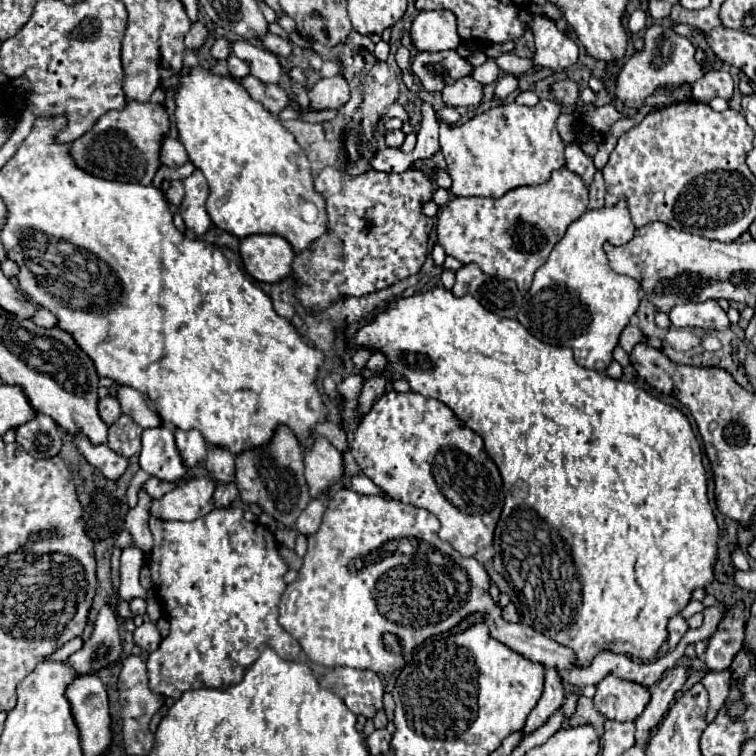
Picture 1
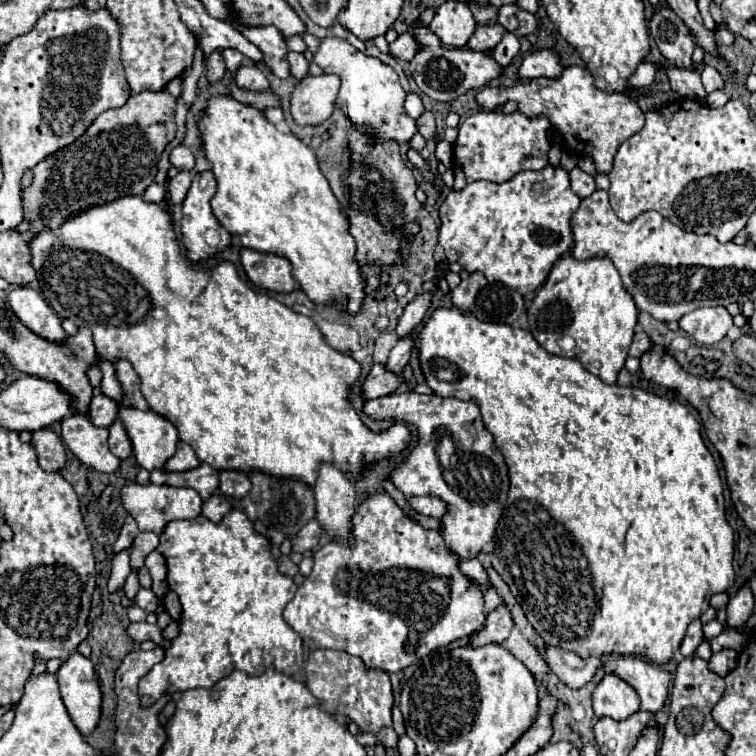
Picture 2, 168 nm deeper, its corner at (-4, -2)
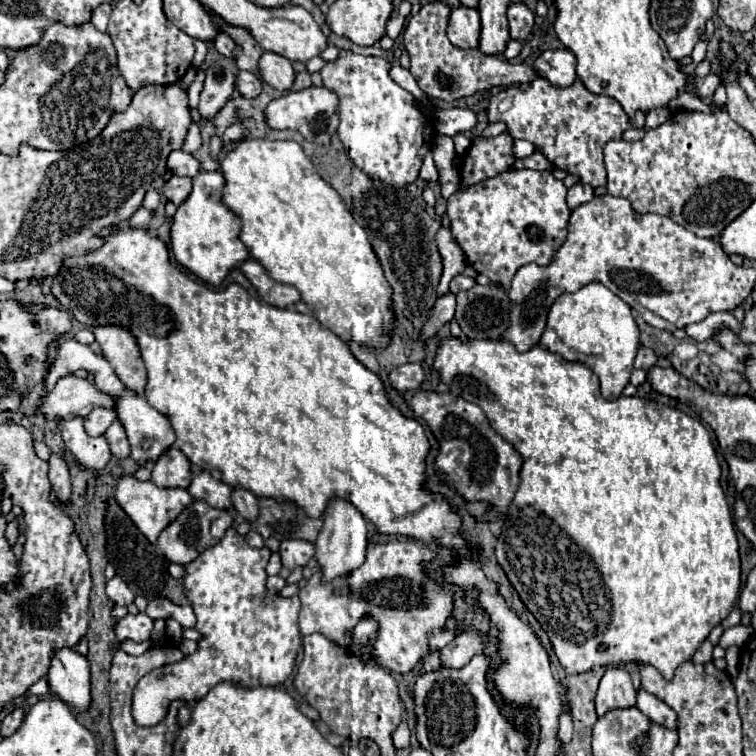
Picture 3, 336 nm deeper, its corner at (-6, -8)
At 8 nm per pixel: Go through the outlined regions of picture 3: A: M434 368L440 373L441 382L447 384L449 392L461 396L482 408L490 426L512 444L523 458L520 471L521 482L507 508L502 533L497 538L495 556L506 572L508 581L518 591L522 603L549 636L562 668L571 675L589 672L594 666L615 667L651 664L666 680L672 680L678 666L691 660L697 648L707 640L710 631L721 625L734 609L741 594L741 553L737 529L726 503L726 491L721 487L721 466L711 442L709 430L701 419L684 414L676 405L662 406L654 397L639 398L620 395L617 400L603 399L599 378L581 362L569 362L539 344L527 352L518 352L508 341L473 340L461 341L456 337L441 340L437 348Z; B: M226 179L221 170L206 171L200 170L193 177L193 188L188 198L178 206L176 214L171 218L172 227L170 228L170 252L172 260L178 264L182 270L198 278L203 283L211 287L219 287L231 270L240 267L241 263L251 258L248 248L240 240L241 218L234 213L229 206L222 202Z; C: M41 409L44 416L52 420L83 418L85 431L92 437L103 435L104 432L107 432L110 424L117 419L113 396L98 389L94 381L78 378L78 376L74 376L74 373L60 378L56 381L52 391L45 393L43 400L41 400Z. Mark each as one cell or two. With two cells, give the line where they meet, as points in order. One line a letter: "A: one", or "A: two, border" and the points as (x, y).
A: one
B: one
C: two, border (114, 409), (101, 406), (95, 407), (85, 419)

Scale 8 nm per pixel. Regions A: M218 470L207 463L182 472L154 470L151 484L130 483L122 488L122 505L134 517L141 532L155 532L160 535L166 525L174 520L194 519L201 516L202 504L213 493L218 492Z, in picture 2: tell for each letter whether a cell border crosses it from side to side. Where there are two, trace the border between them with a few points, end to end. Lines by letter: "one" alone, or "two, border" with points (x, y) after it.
A: two, border (151, 484), (192, 487), (205, 500)

